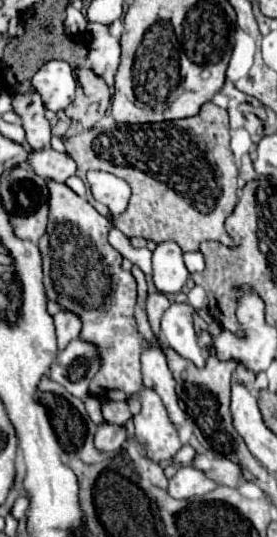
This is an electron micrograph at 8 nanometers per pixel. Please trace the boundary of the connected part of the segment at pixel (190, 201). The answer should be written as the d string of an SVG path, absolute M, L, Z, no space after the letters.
M205 103L193 117L173 119L145 125L109 125L105 129L83 131L65 139L67 155L77 163L77 177L85 181L89 169L109 171L123 177L131 187L131 201L123 215L113 219L115 227L125 237L143 237L155 243L177 241L183 251L197 251L203 241L219 241L227 247L237 243L225 231L225 219L237 203L237 165L229 147L229 117L227 111L215 103Z

